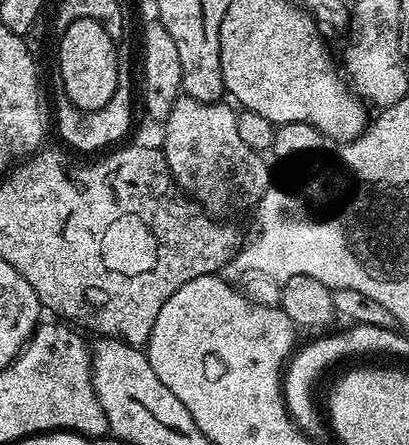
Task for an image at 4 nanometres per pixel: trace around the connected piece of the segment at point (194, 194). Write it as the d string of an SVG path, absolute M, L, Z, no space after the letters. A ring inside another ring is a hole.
M181 95L171 107L169 116L163 121L163 152L169 165L169 172L173 174L174 181L182 191L188 193L202 209L213 215L229 215L225 213L237 213L240 209L252 210L271 184L269 169L264 161L266 158L251 147L247 147L247 143L243 143L234 106L225 104L216 101L196 101Z

